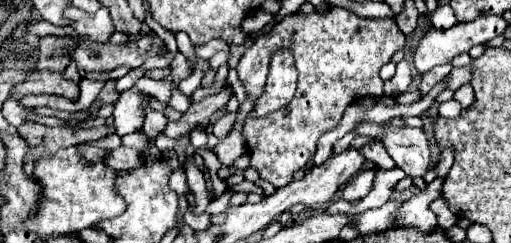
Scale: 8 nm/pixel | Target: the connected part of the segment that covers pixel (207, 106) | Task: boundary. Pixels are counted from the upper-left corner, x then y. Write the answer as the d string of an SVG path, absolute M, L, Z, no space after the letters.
M225 84L217 94L211 94L211 96L201 98L199 102L193 102L189 106L189 110L181 116L181 120L169 122L165 126L163 134L169 136L169 138L177 138L177 136L189 134L195 128L195 124L209 120L217 110L221 110L229 102L231 96L233 96L233 88L231 88L231 84Z

